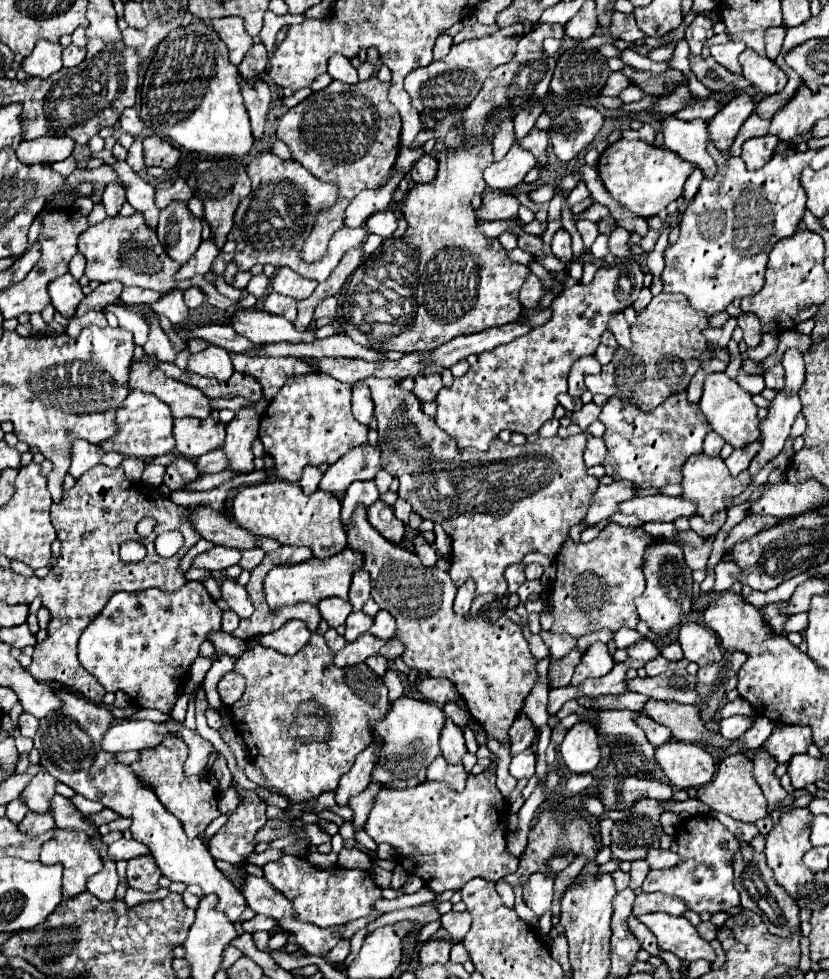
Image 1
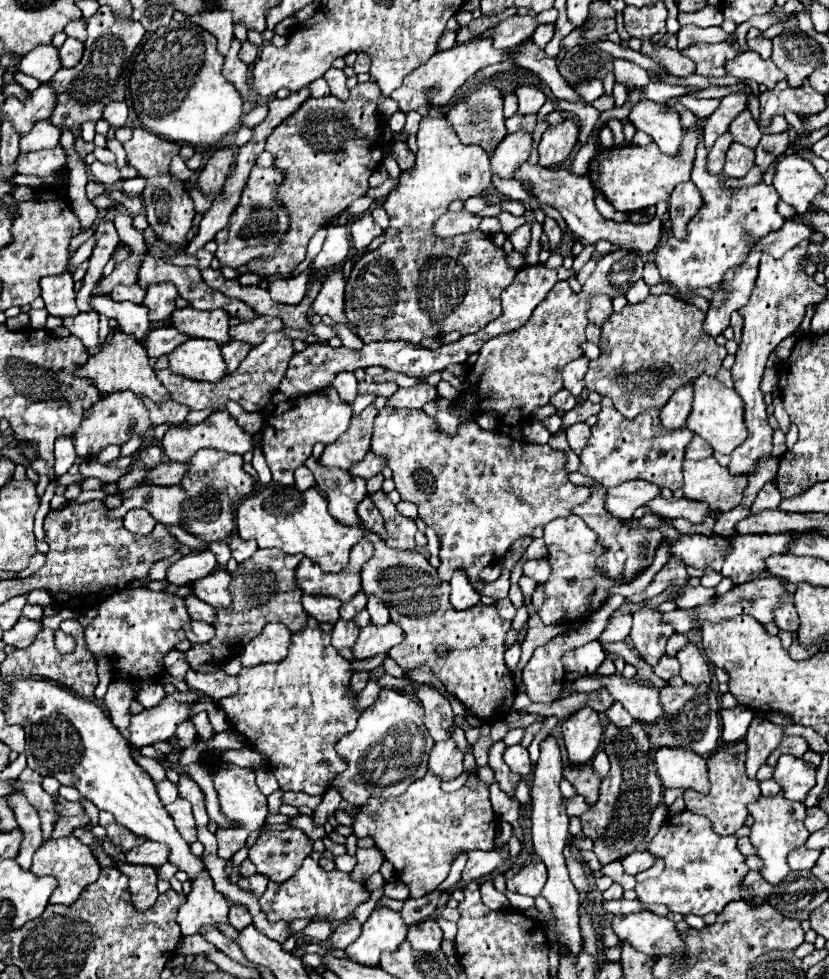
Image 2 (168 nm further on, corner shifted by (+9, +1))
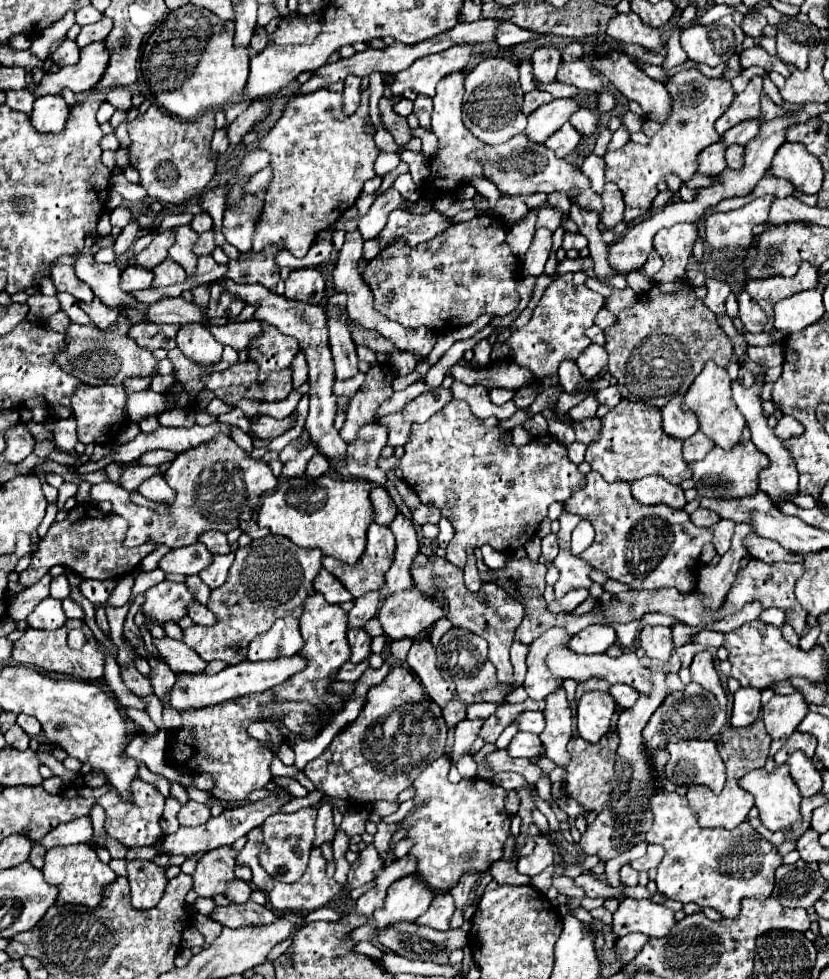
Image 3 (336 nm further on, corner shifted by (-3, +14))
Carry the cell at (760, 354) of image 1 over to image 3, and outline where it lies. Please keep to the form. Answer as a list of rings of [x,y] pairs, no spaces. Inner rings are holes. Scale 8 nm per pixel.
[[[684,282],[654,284],[634,304],[620,310],[616,322],[606,328],[604,334],[606,350],[610,354],[608,370],[618,380],[620,394],[632,402],[644,402],[658,408],[662,408],[674,394],[684,394],[710,358],[720,366],[726,366],[732,356],[732,340],[718,324],[716,314],[704,304],[704,300],[696,296],[694,288]]]

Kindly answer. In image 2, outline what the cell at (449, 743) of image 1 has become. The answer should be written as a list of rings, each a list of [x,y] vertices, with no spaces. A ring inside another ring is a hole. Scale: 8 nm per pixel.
[[[410,681],[412,687],[416,687],[416,699],[424,707],[424,725],[430,731],[434,741],[444,741],[448,739],[446,729],[452,727],[452,707],[446,697],[442,697],[436,689],[422,685],[418,687],[416,681]]]

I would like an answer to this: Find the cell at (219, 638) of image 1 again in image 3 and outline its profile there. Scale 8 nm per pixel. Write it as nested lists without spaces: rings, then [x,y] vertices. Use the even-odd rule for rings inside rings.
[[[192,602],[192,606],[188,606],[188,616],[196,624],[202,624],[202,626],[214,626],[216,624],[216,616],[206,606],[202,606],[198,602]]]

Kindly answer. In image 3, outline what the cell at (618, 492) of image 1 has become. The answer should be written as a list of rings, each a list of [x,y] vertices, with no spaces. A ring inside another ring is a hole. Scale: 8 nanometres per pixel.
[[[658,474],[634,480],[630,486],[634,500],[640,504],[668,504],[672,508],[684,508],[686,504],[684,490]]]

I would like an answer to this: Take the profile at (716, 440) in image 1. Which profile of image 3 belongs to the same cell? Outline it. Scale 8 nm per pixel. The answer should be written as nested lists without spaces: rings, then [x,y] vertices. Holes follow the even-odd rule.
[[[700,430],[696,434],[692,434],[690,438],[684,440],[684,460],[686,462],[694,462],[694,460],[702,460],[710,450],[714,448],[714,442],[702,434]]]

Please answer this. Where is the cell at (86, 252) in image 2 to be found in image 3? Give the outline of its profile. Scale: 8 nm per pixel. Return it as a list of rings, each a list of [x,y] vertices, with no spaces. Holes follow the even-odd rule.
[[[114,208],[112,212],[110,212],[110,224],[112,226],[118,226],[118,228],[124,228],[128,222],[132,220],[132,214],[130,214],[130,210],[128,208]]]

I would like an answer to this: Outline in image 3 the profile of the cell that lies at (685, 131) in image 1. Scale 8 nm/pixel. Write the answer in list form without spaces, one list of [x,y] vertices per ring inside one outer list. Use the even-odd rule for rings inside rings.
[[[620,56],[616,62],[608,58],[594,60],[592,64],[600,74],[604,74],[616,90],[620,90],[628,100],[634,100],[642,106],[642,116],[664,124],[672,112],[672,96],[666,90],[666,84],[650,78],[642,72],[632,58]]]

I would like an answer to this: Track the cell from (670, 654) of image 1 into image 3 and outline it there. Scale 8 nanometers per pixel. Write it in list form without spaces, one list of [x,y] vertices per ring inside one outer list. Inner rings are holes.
[[[700,630],[700,632],[692,638],[692,642],[702,644],[702,646],[706,646],[706,648],[720,648],[720,646],[724,644],[724,634],[712,632],[712,630]]]

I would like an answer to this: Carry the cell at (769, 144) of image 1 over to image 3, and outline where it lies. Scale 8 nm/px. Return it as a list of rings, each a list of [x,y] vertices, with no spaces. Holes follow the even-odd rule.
[[[732,144],[726,150],[726,162],[730,170],[738,170],[744,166],[744,146],[740,144]]]

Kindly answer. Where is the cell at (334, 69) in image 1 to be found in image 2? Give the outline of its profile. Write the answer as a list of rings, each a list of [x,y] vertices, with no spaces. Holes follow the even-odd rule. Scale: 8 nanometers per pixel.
[[[328,69],[324,79],[328,81],[328,87],[330,87],[330,93],[338,99],[348,99],[348,87],[346,87],[346,75],[342,69]]]

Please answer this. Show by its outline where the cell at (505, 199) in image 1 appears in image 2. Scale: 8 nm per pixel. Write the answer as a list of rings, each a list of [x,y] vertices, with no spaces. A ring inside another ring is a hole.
[[[464,209],[458,211],[458,213],[446,213],[442,215],[440,219],[436,219],[434,227],[432,227],[432,233],[436,237],[454,237],[458,233],[468,233],[468,231],[474,231],[478,229],[480,225],[480,219],[472,213],[466,213]]]

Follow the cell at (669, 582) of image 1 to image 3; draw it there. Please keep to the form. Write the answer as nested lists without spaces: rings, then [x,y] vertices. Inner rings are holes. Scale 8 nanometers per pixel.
[[[644,626],[640,634],[640,648],[646,650],[648,658],[670,660],[670,654],[674,650],[672,630],[662,626]]]

